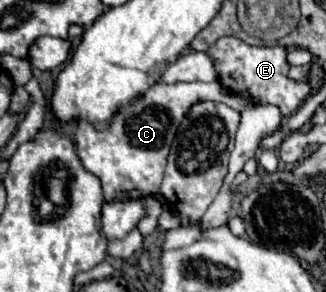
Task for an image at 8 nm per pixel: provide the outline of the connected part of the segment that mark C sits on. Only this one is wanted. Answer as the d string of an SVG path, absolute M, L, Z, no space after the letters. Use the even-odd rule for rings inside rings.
M156 82L142 100L124 106L112 120L110 128L104 132L96 132L90 124L80 122L76 128L76 154L84 170L92 172L102 182L104 202L116 200L132 200L132 198L146 198L160 192L160 184L164 178L166 158L170 152L170 144L176 136L178 124L182 122L188 108L200 100L222 102L238 112L256 106L258 102L252 96L240 96L224 92L220 82L176 82L164 84Z

